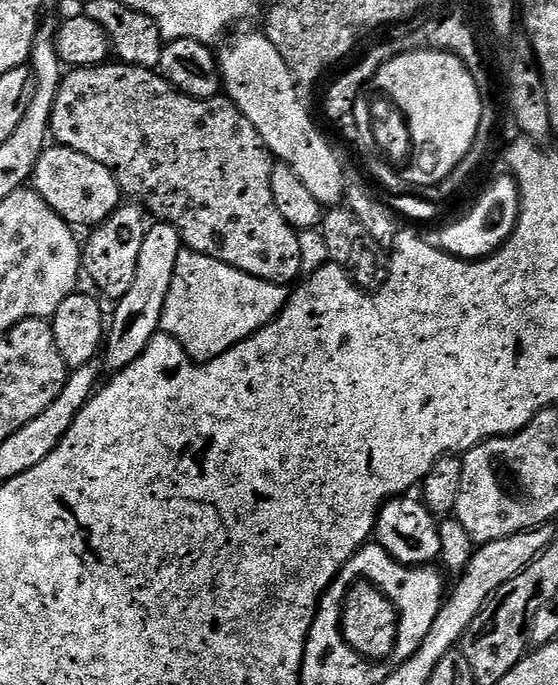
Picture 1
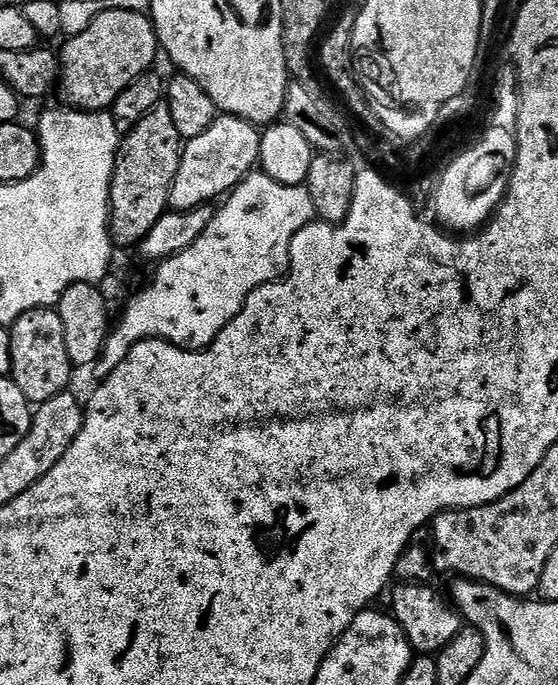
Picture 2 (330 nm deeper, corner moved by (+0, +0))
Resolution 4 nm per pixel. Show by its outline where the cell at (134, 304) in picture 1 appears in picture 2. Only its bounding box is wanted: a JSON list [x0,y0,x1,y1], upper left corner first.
[169,114,261,212]

